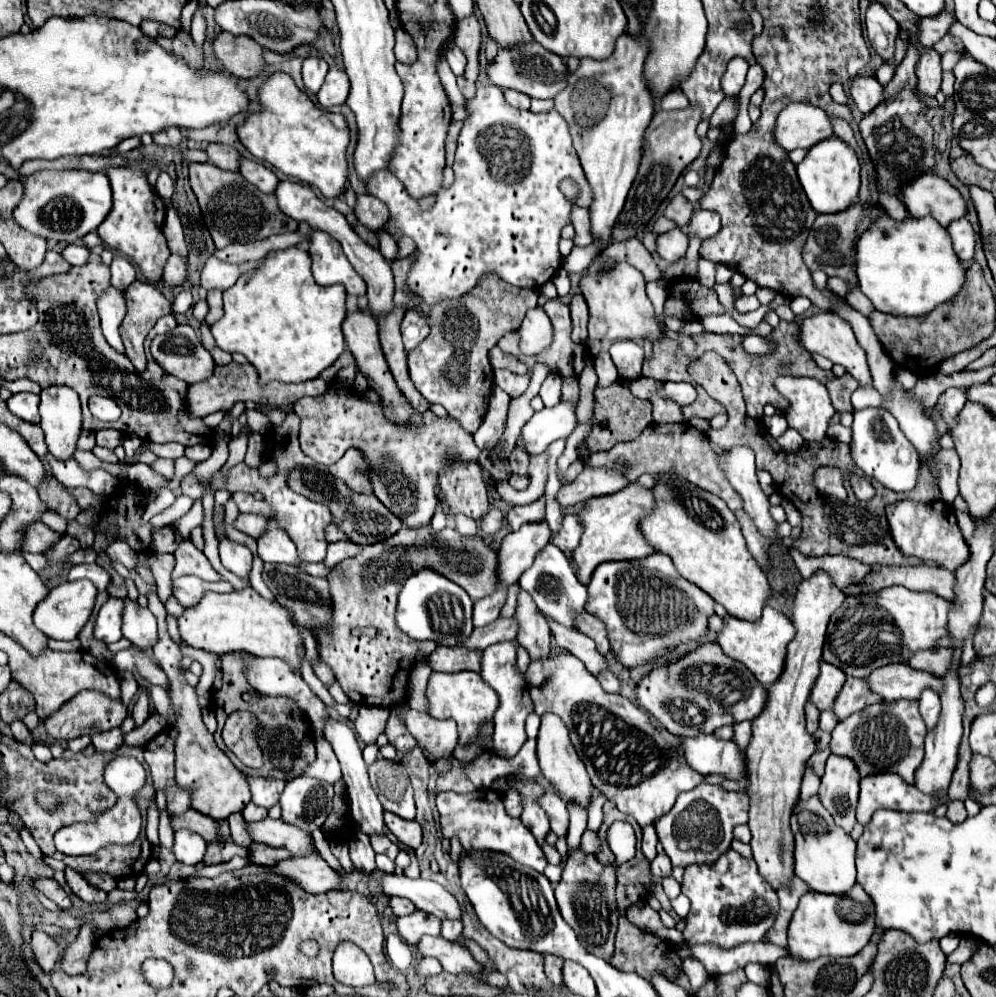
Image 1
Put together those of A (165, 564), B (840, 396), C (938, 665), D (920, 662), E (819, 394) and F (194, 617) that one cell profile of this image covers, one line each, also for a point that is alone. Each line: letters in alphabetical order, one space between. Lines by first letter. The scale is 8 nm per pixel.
A
B
C D
E
F

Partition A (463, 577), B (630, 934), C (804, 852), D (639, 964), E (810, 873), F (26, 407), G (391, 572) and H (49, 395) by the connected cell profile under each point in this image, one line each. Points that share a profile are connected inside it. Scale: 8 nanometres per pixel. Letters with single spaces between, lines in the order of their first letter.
A G
B D
C E
F
H

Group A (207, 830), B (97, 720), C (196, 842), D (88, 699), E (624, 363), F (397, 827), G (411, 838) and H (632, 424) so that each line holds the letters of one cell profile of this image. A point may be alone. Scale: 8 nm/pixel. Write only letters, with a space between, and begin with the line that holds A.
A
B D
C
E
F G
H

